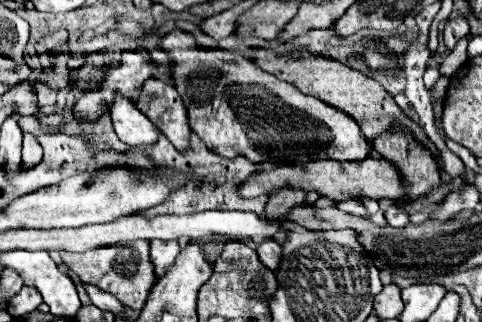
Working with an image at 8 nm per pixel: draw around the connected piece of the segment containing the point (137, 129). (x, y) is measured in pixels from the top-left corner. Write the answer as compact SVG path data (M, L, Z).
M118 96L110 110L110 118L118 138L126 146L140 148L158 142L160 130L132 102L126 102L126 98Z

